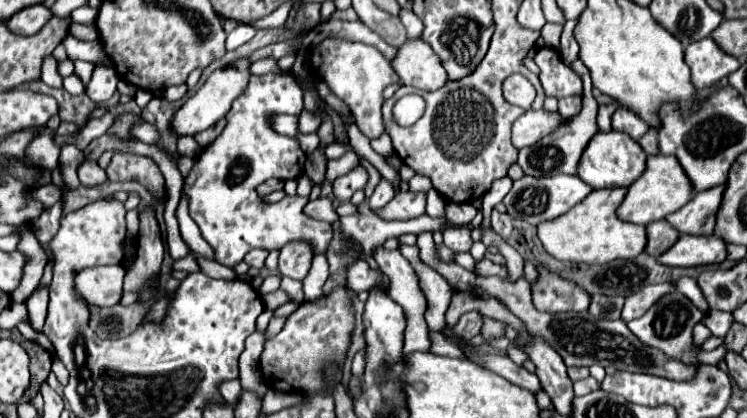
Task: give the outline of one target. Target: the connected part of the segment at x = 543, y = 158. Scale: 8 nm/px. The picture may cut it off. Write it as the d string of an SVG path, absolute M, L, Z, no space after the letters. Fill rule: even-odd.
M576 60L574 64L570 64L574 70L578 70L584 78L583 83L583 97L582 97L582 110L581 112L572 117L568 124L560 126L558 130L554 130L550 136L544 136L542 140L538 140L532 148L534 150L520 150L520 156L518 156L518 164L520 168L524 170L524 174L530 174L530 176L548 176L548 174L576 174L576 166L578 166L578 160L580 160L580 154L582 150L586 148L586 144L590 142L590 138L596 134L596 110L598 110L598 102L594 98L593 85L590 74L588 74L588 68ZM540 148L550 148L550 150L558 150L558 152L538 152Z

